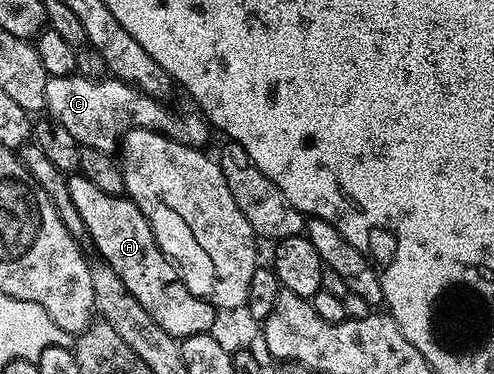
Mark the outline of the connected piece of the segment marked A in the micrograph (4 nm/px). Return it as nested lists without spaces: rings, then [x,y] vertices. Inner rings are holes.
[[[80,173],[71,174],[67,178],[67,183],[68,193],[72,195],[72,205],[76,205],[76,213],[80,213],[80,221],[84,221],[89,242],[94,242],[95,249],[102,254],[101,262],[116,271],[117,276],[128,287],[129,293],[132,293],[132,297],[136,297],[140,305],[148,309],[148,317],[152,317],[152,321],[156,321],[156,325],[160,325],[164,333],[168,333],[173,339],[179,341],[193,335],[204,335],[210,332],[216,308],[206,299],[196,297],[184,285],[184,281],[178,276],[177,267],[158,248],[156,237],[144,213],[140,213],[137,205],[125,194],[109,195],[104,193],[104,189],[96,189],[96,185],[92,185],[92,181],[88,181]]]

